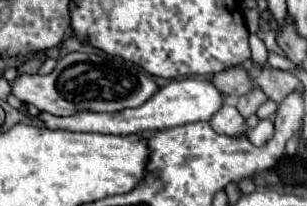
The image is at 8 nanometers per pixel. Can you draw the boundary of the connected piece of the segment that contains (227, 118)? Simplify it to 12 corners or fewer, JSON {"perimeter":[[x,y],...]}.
{"perimeter":[[223,105],[209,125],[223,135],[243,135],[245,119]]}

